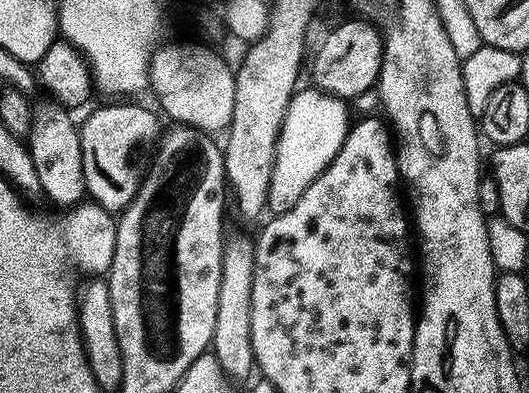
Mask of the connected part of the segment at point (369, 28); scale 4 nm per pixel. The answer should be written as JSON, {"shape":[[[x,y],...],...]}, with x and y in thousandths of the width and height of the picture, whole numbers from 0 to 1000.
{"shape":[[[681,51],[688,56],[643,56],[612,99],[605,107],[605,120],[597,127],[597,140],[590,148],[590,209],[588,216],[595,226],[609,229],[616,239],[628,239],[635,249],[647,249],[652,254],[664,254],[665,249],[679,244],[684,234],[692,234],[694,226],[709,221],[718,204],[718,165],[726,150],[726,102],[716,76],[711,74],[709,64],[696,51]]]}

